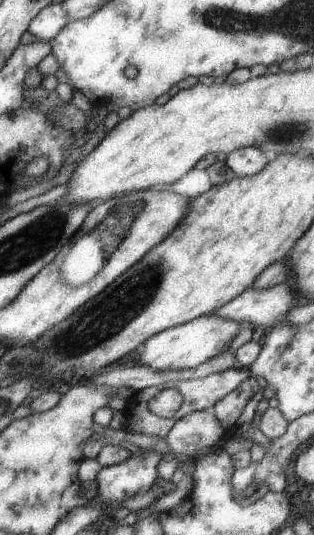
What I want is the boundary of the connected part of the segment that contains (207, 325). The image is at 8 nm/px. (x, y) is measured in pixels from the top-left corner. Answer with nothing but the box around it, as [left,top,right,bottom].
[140,315,242,371]

